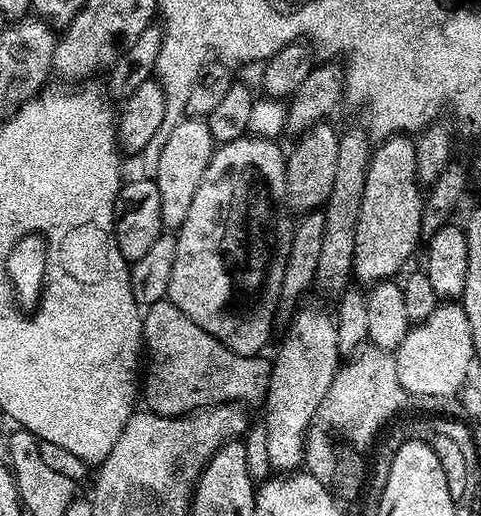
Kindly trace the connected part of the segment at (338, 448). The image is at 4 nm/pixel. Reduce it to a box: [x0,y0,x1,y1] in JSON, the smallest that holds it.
[306,346,409,493]

